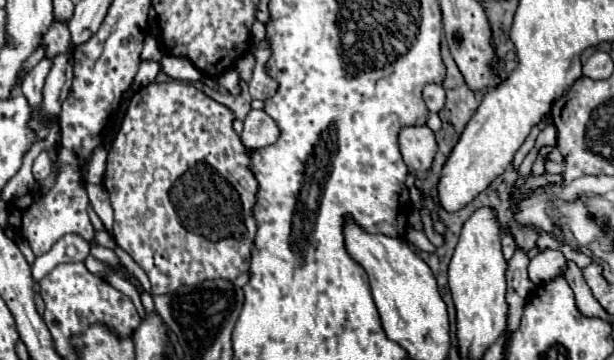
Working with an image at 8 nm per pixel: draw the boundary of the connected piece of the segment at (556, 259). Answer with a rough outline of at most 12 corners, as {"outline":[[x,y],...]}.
{"outline":[[545,249],[529,263],[535,285],[565,271],[561,251]]}

